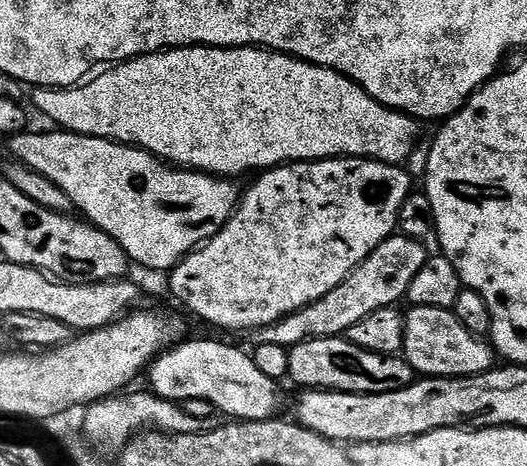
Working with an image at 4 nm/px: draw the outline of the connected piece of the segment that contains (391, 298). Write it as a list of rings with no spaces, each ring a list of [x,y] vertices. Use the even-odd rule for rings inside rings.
[[[394,235],[387,238],[367,260],[356,265],[351,275],[335,287],[335,291],[327,291],[323,299],[311,303],[307,308],[295,311],[283,319],[273,321],[252,330],[251,337],[256,344],[275,343],[292,347],[309,340],[311,337],[340,337],[344,335],[359,319],[371,315],[371,311],[379,311],[379,307],[396,306],[397,300],[404,298],[411,287],[411,279],[415,279],[419,267],[427,259],[426,246],[420,241]]]

